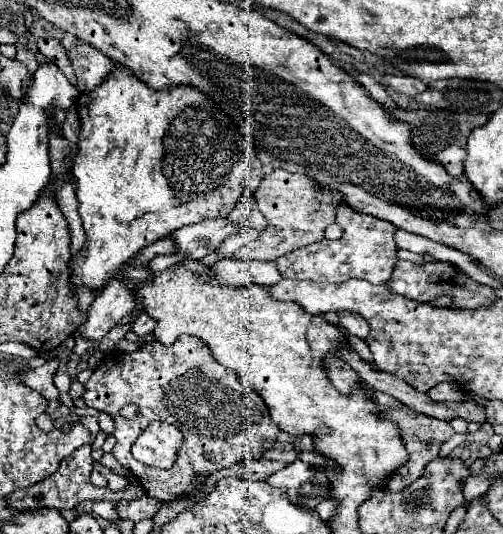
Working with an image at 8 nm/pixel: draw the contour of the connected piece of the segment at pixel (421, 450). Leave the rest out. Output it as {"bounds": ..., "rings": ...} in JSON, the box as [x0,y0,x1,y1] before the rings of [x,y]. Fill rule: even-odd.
{"bounds":[382,406,454,492],"rings":[[[402,406],[400,410],[388,410],[382,414],[382,418],[398,424],[400,432],[402,432],[402,438],[404,438],[404,444],[410,452],[410,460],[406,466],[402,466],[396,474],[392,474],[392,478],[386,482],[386,490],[392,490],[392,492],[400,492],[404,488],[408,488],[414,480],[418,480],[422,474],[424,474],[424,468],[428,462],[432,462],[434,458],[438,458],[438,450],[440,450],[440,444],[444,440],[448,440],[454,430],[450,428],[448,422],[444,420],[436,420],[436,418],[430,418],[430,416],[422,416],[422,414],[416,414],[414,410]]]}

